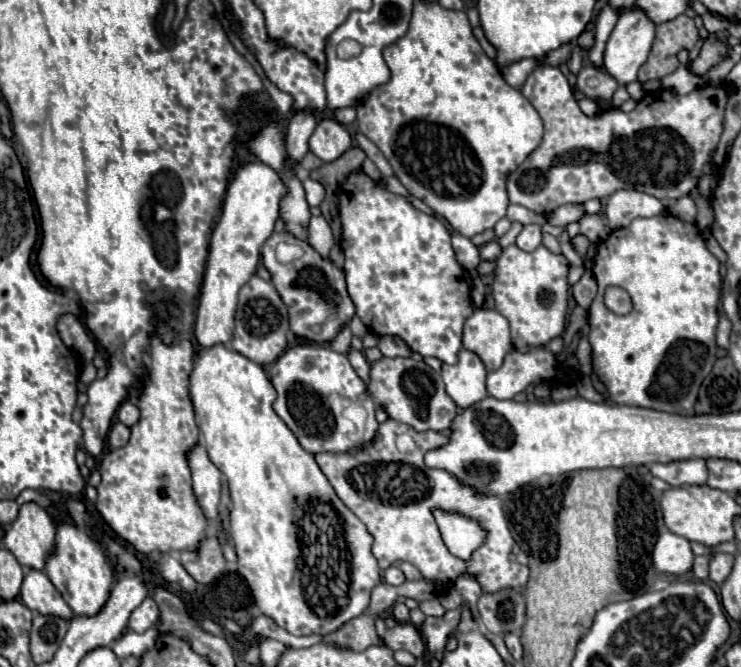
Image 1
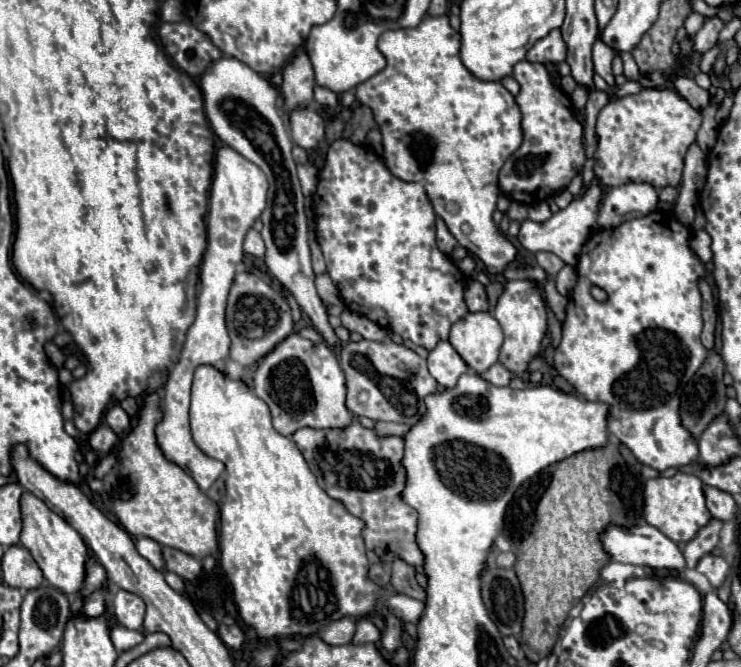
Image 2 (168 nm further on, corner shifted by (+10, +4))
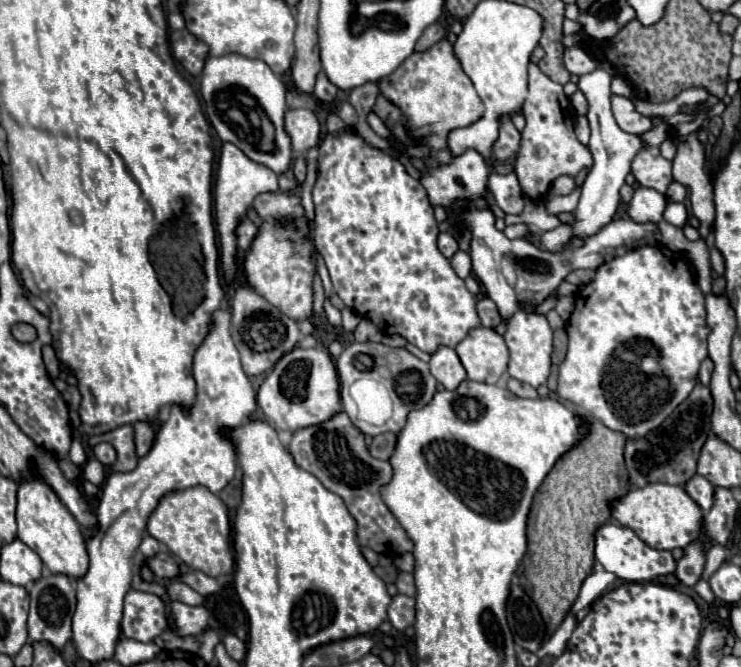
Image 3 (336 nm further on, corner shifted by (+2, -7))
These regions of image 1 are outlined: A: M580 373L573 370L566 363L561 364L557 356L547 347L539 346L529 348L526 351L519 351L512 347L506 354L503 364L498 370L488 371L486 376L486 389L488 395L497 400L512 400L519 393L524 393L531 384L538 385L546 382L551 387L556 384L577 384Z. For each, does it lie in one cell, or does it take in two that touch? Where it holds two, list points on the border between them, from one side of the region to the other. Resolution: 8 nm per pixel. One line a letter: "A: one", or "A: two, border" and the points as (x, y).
A: one

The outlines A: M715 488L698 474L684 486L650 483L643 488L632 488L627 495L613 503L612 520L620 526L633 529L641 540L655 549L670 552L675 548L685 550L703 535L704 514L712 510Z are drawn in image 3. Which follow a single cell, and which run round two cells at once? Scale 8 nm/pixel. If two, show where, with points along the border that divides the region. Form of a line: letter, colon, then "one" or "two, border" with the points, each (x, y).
A: two, border (684, 485), (684, 488), (702, 510), (703, 514)

